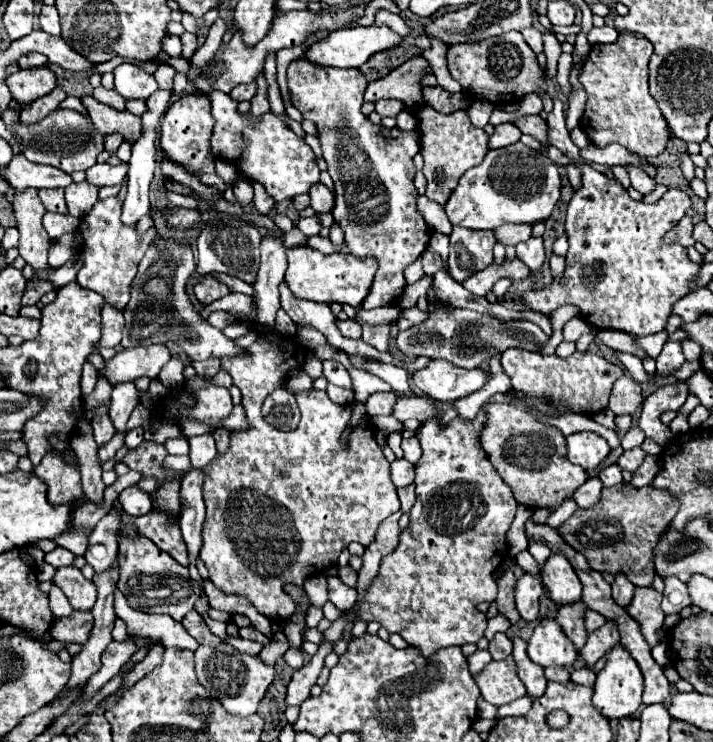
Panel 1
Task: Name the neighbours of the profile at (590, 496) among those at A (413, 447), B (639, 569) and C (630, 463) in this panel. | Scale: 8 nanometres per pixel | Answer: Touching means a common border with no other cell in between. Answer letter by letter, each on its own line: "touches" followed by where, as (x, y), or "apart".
A: apart
B: touches (594, 504)
C: apart

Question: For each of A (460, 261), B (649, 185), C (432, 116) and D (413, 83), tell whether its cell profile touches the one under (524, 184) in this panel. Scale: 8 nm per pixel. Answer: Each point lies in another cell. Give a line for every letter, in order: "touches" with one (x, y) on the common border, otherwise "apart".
A: touches (472, 229)
B: apart
C: touches (464, 173)
D: apart

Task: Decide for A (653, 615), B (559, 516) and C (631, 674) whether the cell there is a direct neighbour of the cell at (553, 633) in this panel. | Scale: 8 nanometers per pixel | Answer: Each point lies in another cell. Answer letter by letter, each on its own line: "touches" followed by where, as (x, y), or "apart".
A: apart
B: apart
C: apart

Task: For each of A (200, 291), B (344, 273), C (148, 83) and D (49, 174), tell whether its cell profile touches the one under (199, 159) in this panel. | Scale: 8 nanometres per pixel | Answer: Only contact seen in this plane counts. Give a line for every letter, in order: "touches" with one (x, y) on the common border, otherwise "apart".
A: apart
B: apart
C: apart
D: apart

